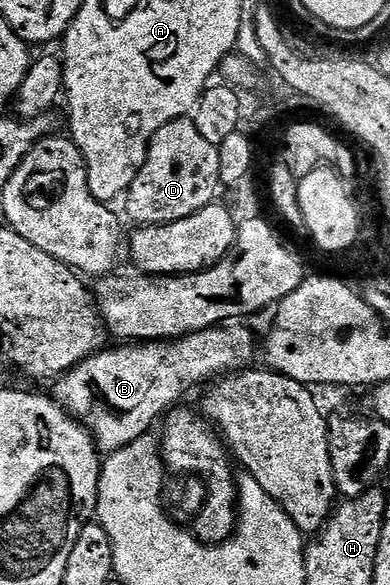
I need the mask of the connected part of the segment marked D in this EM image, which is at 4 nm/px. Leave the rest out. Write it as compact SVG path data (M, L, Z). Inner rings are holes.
M180 117L155 131L155 135L149 144L147 159L135 175L135 183L131 183L129 192L123 198L125 209L129 217L138 226L142 225L166 225L168 221L187 219L187 215L195 215L203 207L214 204L218 200L217 189L222 188L219 175L219 151L217 146L207 143L203 135L199 135L199 127L189 117Z

